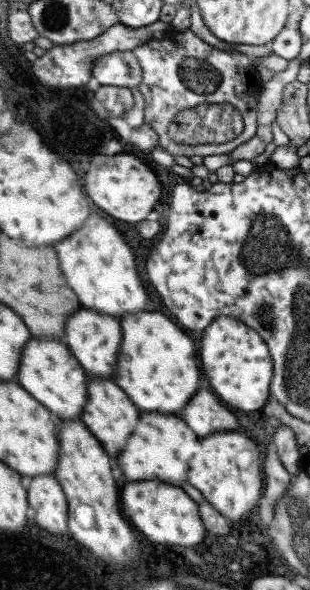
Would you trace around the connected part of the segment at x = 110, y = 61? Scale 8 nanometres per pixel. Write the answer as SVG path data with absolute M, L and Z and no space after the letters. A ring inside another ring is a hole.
M118 50L94 60L93 77L100 86L138 88L144 81L144 71L145 67L135 51Z

